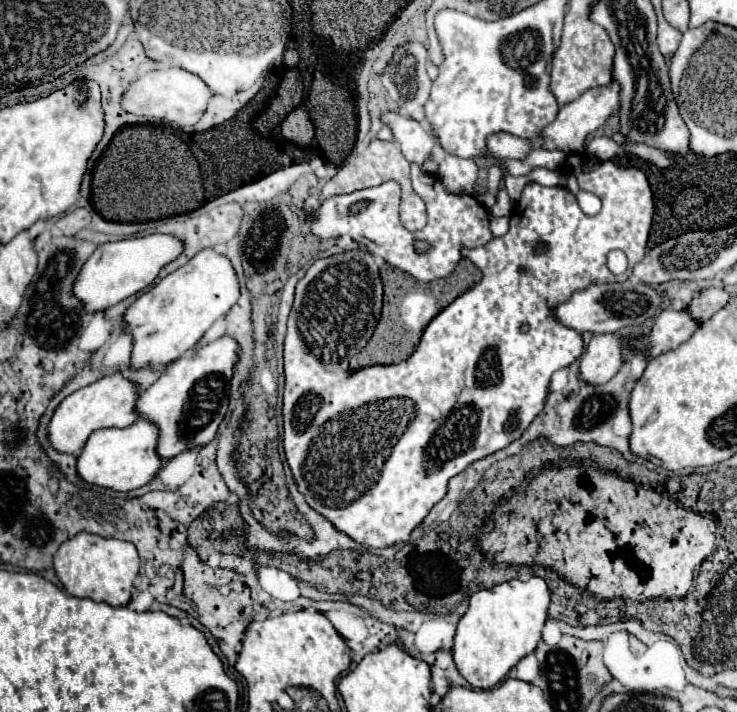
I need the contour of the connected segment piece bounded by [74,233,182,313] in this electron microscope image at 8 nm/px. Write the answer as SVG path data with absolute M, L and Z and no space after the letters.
M148 235L148 237L132 237L116 243L98 245L90 259L82 265L78 279L74 281L74 297L86 307L86 313L106 311L108 307L120 303L122 299L140 293L156 279L158 271L174 261L182 251L182 243L172 235Z

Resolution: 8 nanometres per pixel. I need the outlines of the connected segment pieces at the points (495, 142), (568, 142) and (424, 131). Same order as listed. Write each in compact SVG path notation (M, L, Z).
M504 131L490 135L490 139L486 139L486 145L496 159L524 159L532 151L532 141L518 139Z
M612 81L608 87L598 87L598 89L590 89L586 91L582 97L578 97L576 101L560 107L554 123L546 125L542 129L540 141L542 141L542 149L558 149L566 155L584 155L584 139L586 135L590 135L592 131L596 131L598 127L602 127L606 123L606 119L612 115L612 111L618 107L618 93L620 87L616 81Z
M384 111L380 121L390 127L394 139L402 147L404 157L410 163L416 163L422 167L428 159L434 157L436 135L430 133L430 129L424 123L396 111Z

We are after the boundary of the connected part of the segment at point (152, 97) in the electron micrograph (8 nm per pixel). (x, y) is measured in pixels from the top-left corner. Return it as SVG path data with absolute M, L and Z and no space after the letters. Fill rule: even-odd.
M156 69L132 81L128 91L122 95L120 105L128 113L146 117L150 123L160 121L160 123L170 123L176 127L186 127L200 121L200 117L204 115L208 107L210 97L212 93L208 91L206 83L200 77L184 69Z

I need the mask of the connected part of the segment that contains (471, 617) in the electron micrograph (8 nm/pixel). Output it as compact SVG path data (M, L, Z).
M532 577L528 581L508 581L494 589L482 589L470 597L470 607L460 619L454 637L454 663L460 675L478 689L490 689L504 681L516 663L530 655L540 643L542 627L548 619L550 591L546 581Z

